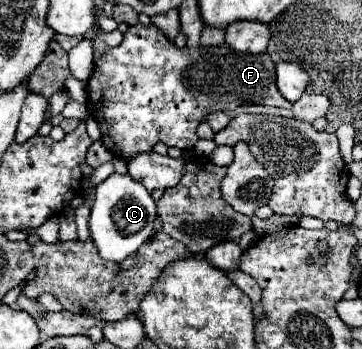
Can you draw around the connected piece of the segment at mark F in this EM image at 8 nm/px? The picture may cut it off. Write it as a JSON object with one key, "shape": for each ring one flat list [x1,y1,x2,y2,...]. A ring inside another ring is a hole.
{"shape":[[153,23,133,25,123,35,123,43,109,49,95,61,95,71,87,81,87,109,91,117,99,121,101,141,107,151,129,161,139,153,151,153,155,143,165,143,167,147,193,149,197,143,197,125,205,121,205,115,213,111,229,111,239,105,269,105,285,107,291,103,279,93,275,83,275,63,267,53,249,55,229,49,229,45,217,47,175,47,165,39,163,31]]}

